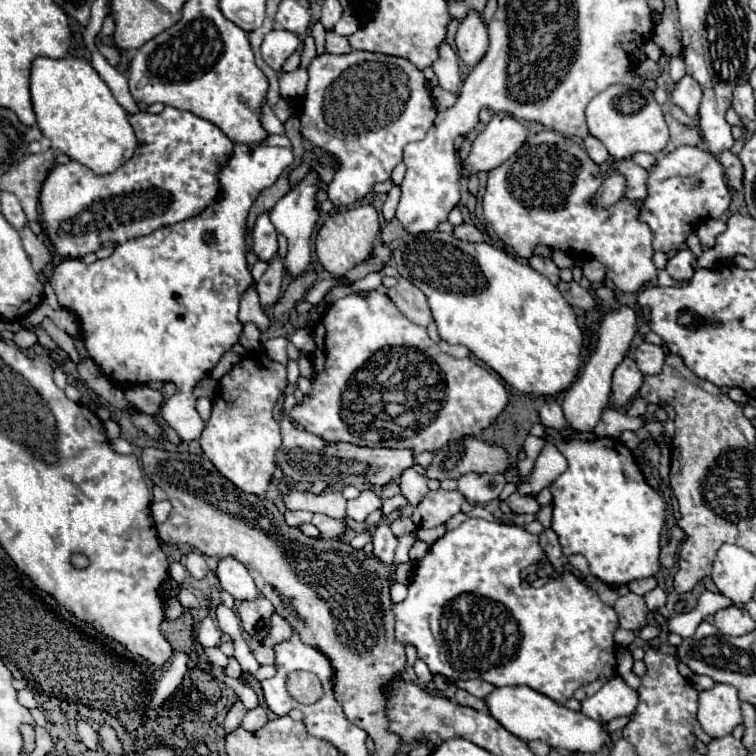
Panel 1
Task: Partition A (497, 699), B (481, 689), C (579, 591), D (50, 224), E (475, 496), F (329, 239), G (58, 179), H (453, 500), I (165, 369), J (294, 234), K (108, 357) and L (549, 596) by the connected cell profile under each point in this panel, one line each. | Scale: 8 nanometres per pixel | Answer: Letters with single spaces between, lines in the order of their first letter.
A
B
C L
D G
E
F
H
I K
J

